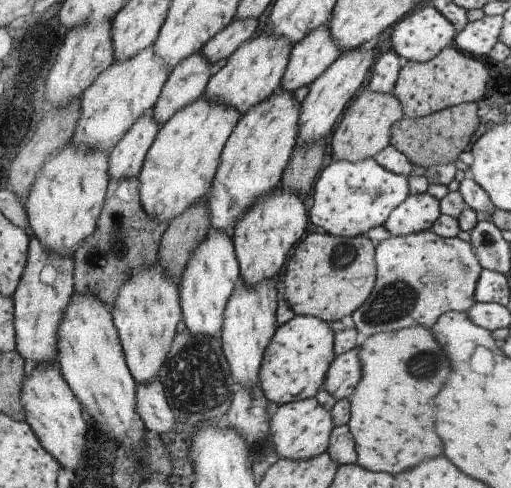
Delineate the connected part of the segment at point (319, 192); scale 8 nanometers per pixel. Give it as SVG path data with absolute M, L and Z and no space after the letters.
M375 157L362 162L332 161L319 172L314 186L314 204L308 218L319 230L331 235L355 237L382 226L399 205L407 200L408 177L389 171Z

